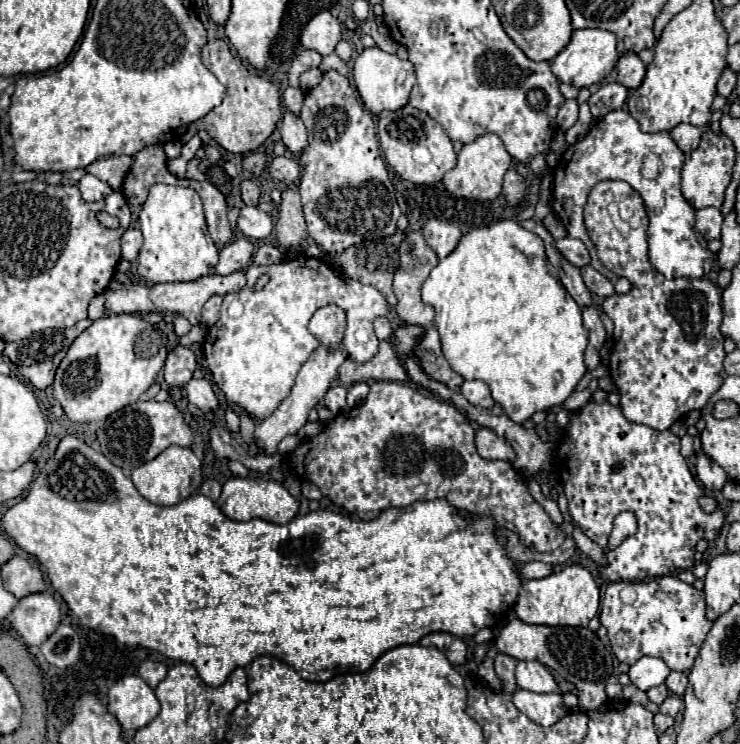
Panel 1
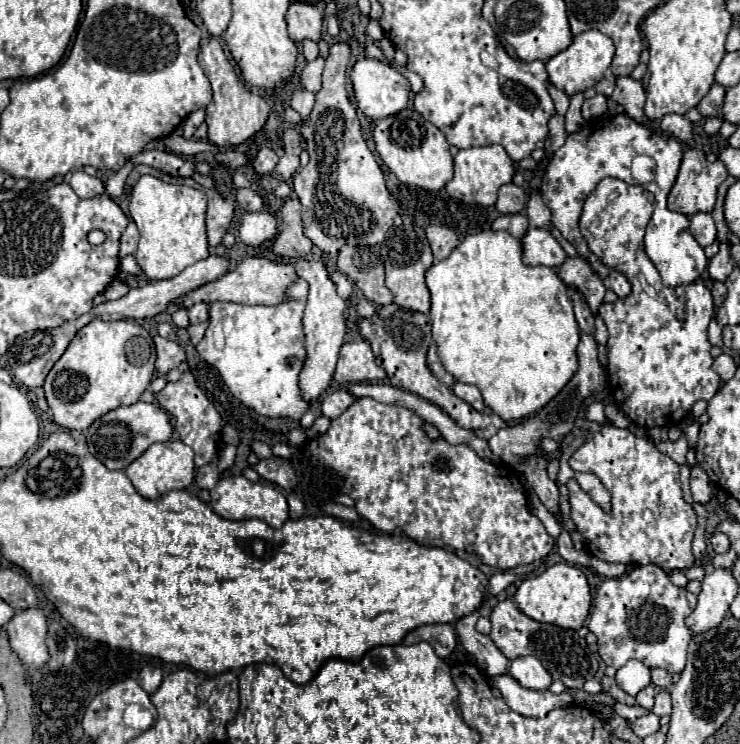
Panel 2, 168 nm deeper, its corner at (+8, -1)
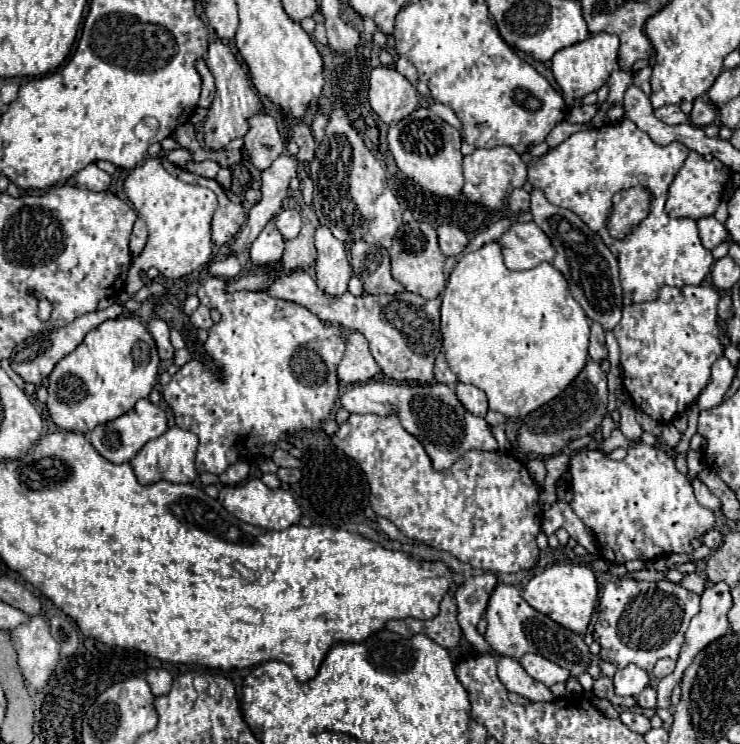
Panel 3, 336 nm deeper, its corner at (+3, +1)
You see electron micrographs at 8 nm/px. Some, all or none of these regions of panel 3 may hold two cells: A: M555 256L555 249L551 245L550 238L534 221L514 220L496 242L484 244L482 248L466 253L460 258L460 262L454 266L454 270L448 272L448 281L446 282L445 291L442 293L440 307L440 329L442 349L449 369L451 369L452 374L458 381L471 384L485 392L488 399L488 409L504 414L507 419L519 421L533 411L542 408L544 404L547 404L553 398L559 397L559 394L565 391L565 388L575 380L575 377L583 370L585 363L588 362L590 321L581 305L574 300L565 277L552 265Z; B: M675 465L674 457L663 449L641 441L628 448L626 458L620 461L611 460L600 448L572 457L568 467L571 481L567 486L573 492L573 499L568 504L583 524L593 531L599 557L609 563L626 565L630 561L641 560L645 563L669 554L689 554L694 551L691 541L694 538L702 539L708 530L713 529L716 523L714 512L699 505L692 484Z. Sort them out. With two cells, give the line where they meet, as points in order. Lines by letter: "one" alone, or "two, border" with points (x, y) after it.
A: two, border (496, 240), (502, 253), (503, 262), (510, 269), (524, 270), (541, 261), (551, 263)
B: one

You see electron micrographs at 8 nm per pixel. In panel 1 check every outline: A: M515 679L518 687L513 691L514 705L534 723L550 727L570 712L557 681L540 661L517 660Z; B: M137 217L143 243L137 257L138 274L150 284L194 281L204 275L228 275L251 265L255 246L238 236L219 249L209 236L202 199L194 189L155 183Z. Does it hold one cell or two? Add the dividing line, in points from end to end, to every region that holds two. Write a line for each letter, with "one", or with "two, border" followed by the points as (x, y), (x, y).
A: two, border (518, 687), (534, 692), (559, 691)
B: two, border (220, 249), (218, 251), (218, 259), (210, 270), (211, 273)

